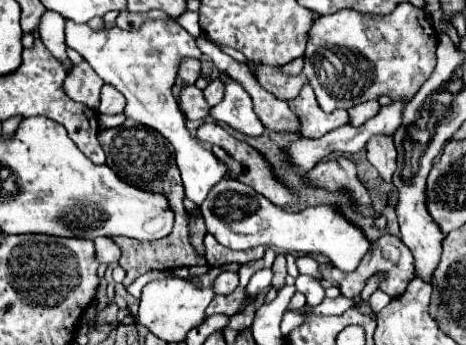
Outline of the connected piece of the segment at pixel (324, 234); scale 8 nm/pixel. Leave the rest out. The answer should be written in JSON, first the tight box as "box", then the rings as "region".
{"box":[203,179,369,271],"region":[[[223,179],[209,191],[207,201],[203,203],[203,219],[207,231],[229,249],[243,251],[257,245],[275,245],[289,253],[321,253],[341,271],[355,271],[363,255],[369,251],[369,239],[363,229],[351,223],[335,205],[307,207],[297,213],[281,211],[263,195],[257,195],[257,191],[235,179]]]}

